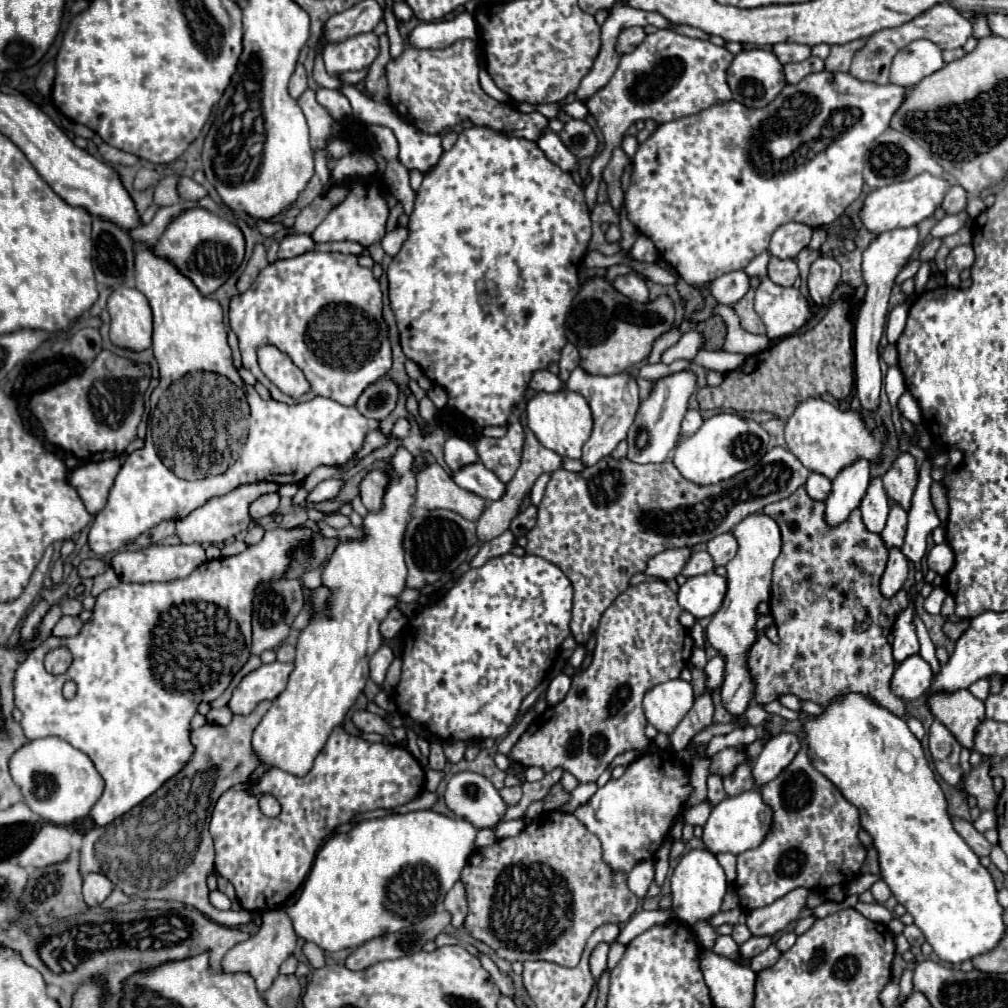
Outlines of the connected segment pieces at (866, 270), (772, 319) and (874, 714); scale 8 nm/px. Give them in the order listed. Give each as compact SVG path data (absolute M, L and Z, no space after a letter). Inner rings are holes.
M917 227L885 231L877 235L869 247L863 251L863 279L867 283L867 293L863 305L857 313L855 321L855 393L861 401L863 411L877 411L879 409L879 393L881 393L881 367L879 367L879 341L883 335L885 319L887 319L887 303L889 293L895 283L897 273L907 265L909 257L917 249L919 231Z
M767 277L755 291L753 307L767 327L767 337L777 341L793 335L809 319L809 307L805 297L795 287L779 287Z
M847 693L833 697L831 703L825 705L823 713L805 717L801 731L805 735L803 741L813 767L821 771L831 783L835 783L849 803L857 805L861 827L873 837L873 845L879 851L883 881L889 885L895 899L905 905L907 913L911 913L913 923L921 929L937 957L947 963L963 963L993 951L1007 931L993 877L979 863L979 857L971 851L963 837L953 829L945 795L933 779L933 771L927 765L921 743L909 731L907 723L877 705L871 697ZM899 751L909 751L913 755L915 769L911 773L903 773L897 767Z

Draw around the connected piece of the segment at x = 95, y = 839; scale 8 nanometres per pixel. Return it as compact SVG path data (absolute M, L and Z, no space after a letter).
M263 701L249 715L235 715L227 727L207 723L193 729L191 743L195 745L195 755L181 773L171 777L159 791L147 797L145 803L125 813L121 823L93 827L83 835L79 849L81 875L103 873L131 897L185 903L227 927L251 923L253 913L245 909L219 911L209 903L207 877L213 873L215 859L209 821L217 799L227 789L245 783L259 765L251 751L251 735L269 707L271 701Z

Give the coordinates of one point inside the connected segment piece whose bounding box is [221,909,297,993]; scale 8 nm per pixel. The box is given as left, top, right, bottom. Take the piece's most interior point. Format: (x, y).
(260, 956)

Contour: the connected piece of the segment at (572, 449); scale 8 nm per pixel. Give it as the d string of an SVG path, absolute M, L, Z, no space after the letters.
M563 389L555 393L537 393L527 401L527 427L535 433L535 437L551 451L555 451L561 457L579 459L581 447L591 435L593 429L593 415L589 409L589 403L581 393Z

